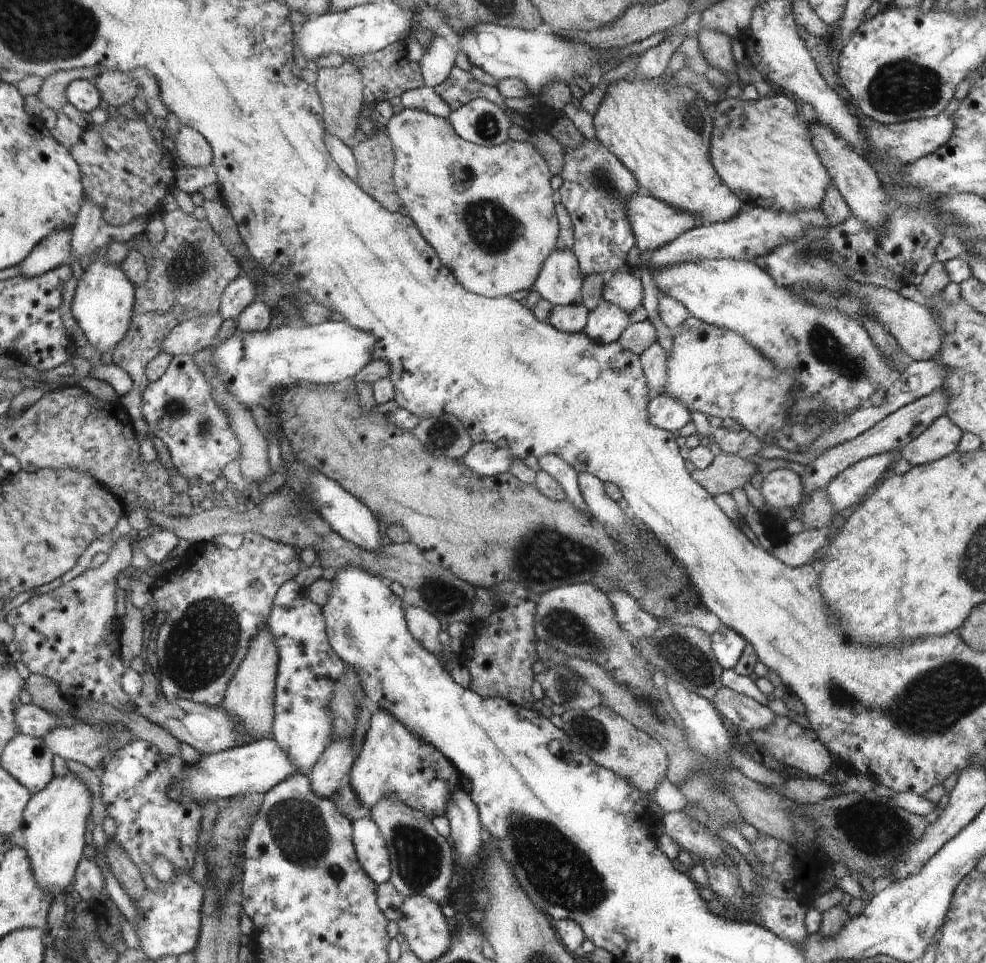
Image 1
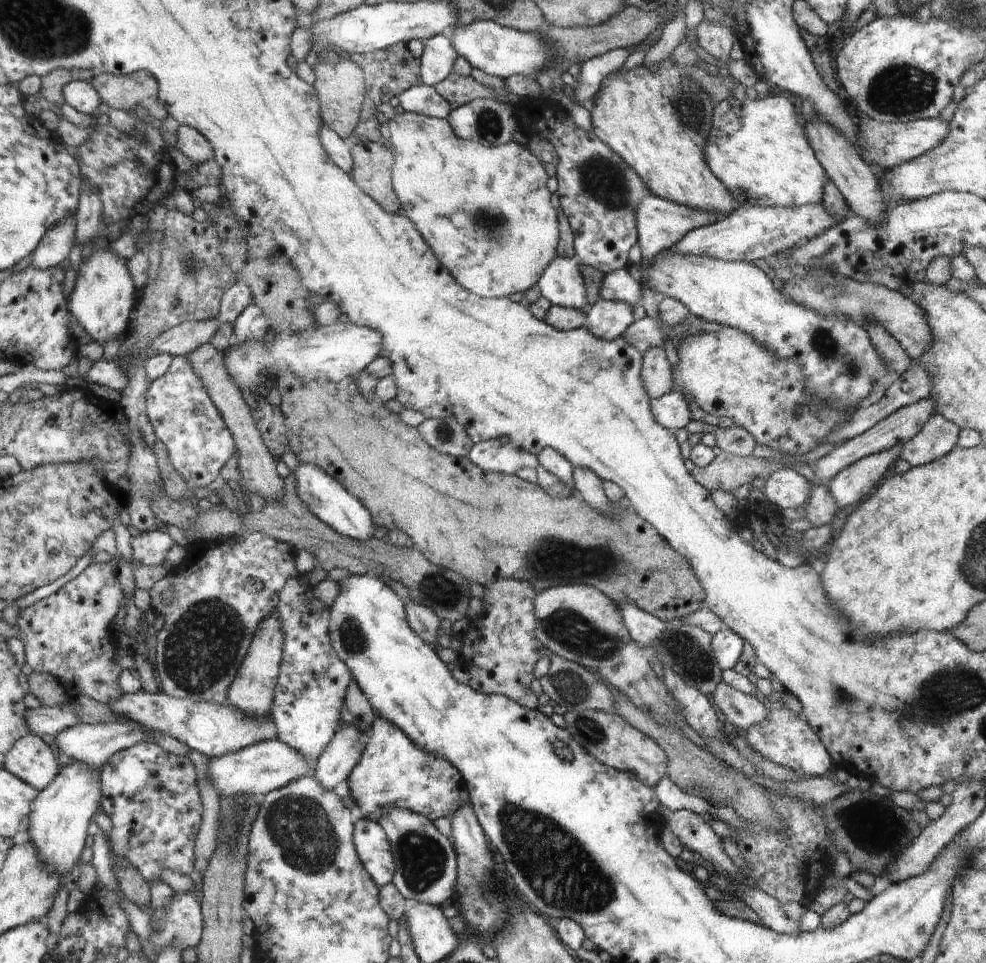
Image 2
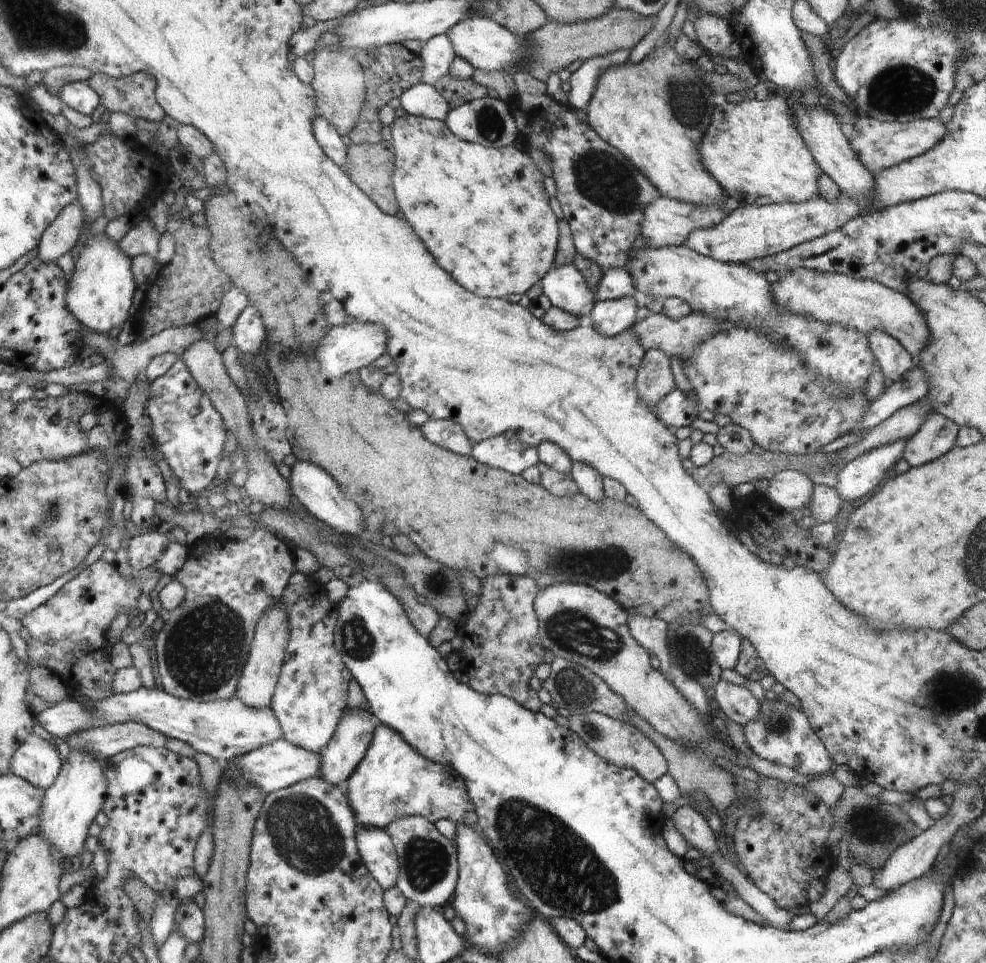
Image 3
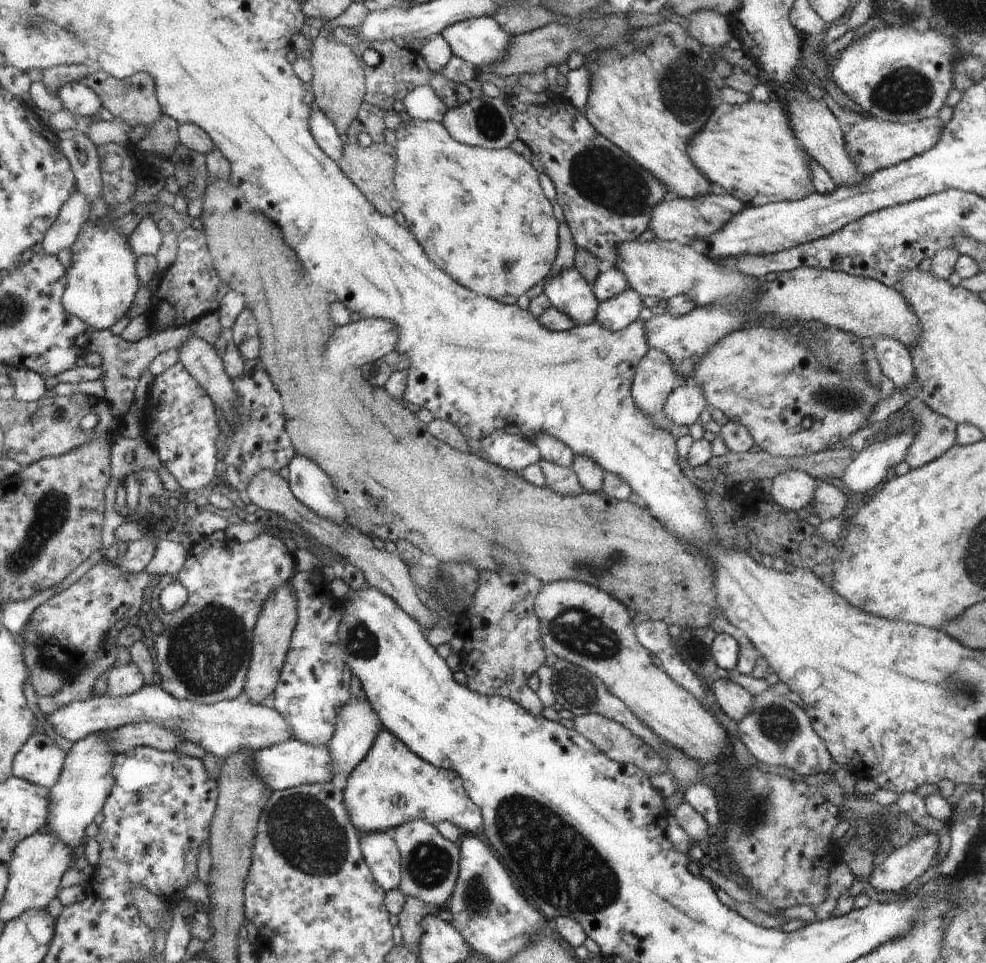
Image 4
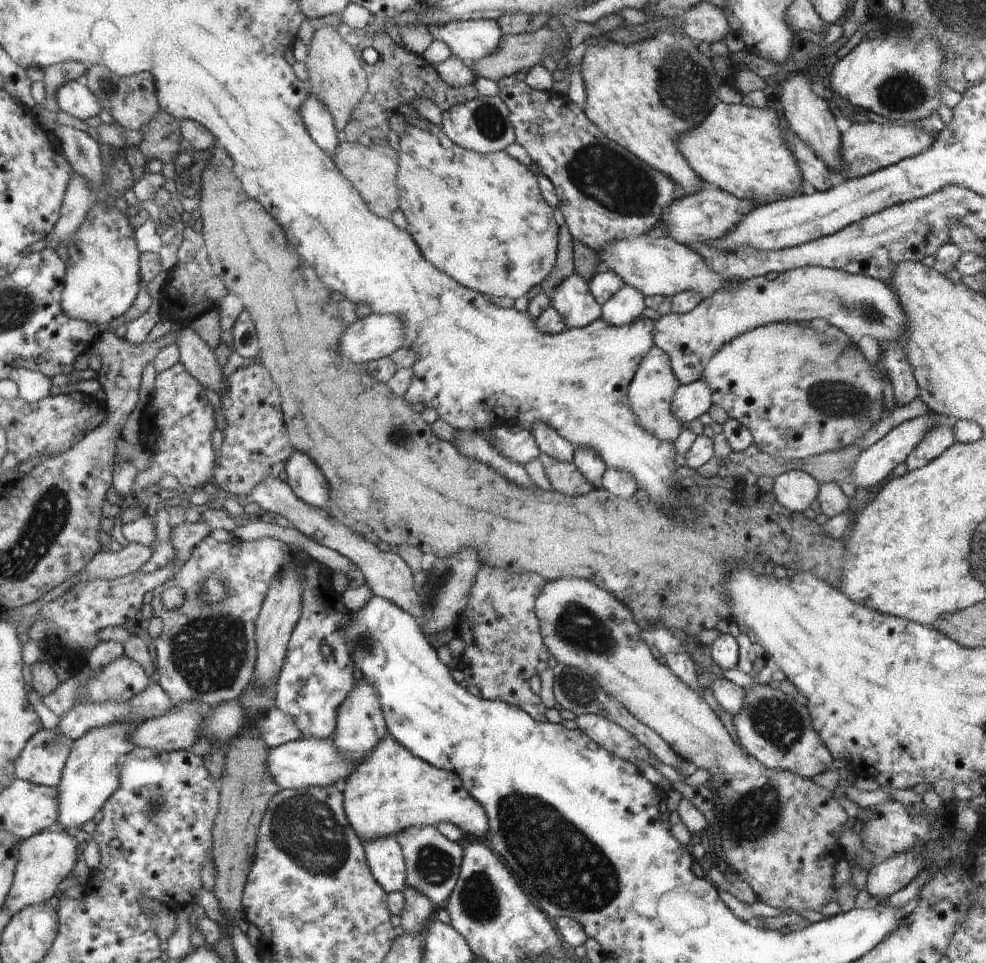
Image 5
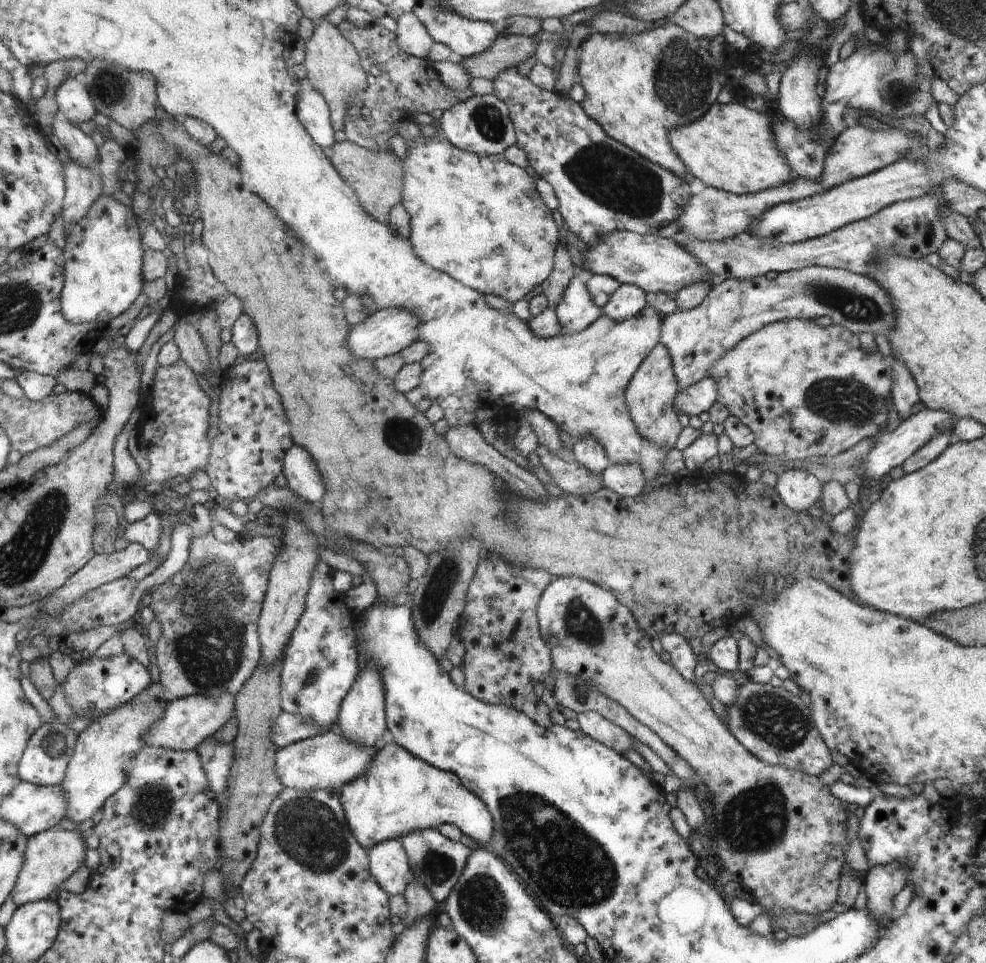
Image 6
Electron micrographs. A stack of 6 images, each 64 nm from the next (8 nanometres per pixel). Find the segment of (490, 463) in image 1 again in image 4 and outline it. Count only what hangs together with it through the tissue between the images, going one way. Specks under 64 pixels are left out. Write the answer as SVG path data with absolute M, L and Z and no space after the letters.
M496 430L490 437L482 438L479 450L473 454L518 474L541 460L535 442L526 440L522 435L508 434L505 430Z

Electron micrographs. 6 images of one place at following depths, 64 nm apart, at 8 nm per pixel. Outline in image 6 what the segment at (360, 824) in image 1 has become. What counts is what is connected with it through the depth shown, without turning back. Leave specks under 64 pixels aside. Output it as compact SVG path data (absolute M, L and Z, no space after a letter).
M400 839L370 846L367 854L370 856L371 874L387 894L395 896L407 893L413 876L406 848Z

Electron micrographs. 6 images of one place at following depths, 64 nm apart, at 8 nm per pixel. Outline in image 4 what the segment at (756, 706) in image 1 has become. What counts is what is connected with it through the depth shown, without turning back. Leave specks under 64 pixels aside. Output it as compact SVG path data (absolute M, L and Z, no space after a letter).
M715 678L709 685L712 701L716 701L734 722L742 722L744 716L754 708L754 696L736 682Z

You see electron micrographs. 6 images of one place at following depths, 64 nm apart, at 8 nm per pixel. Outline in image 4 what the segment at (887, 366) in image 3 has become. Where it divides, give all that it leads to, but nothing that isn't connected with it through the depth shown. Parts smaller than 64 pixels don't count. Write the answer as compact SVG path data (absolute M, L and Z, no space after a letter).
M878 336L874 338L874 352L881 372L887 376L898 390L906 390L915 384L915 366L910 348L898 340Z

